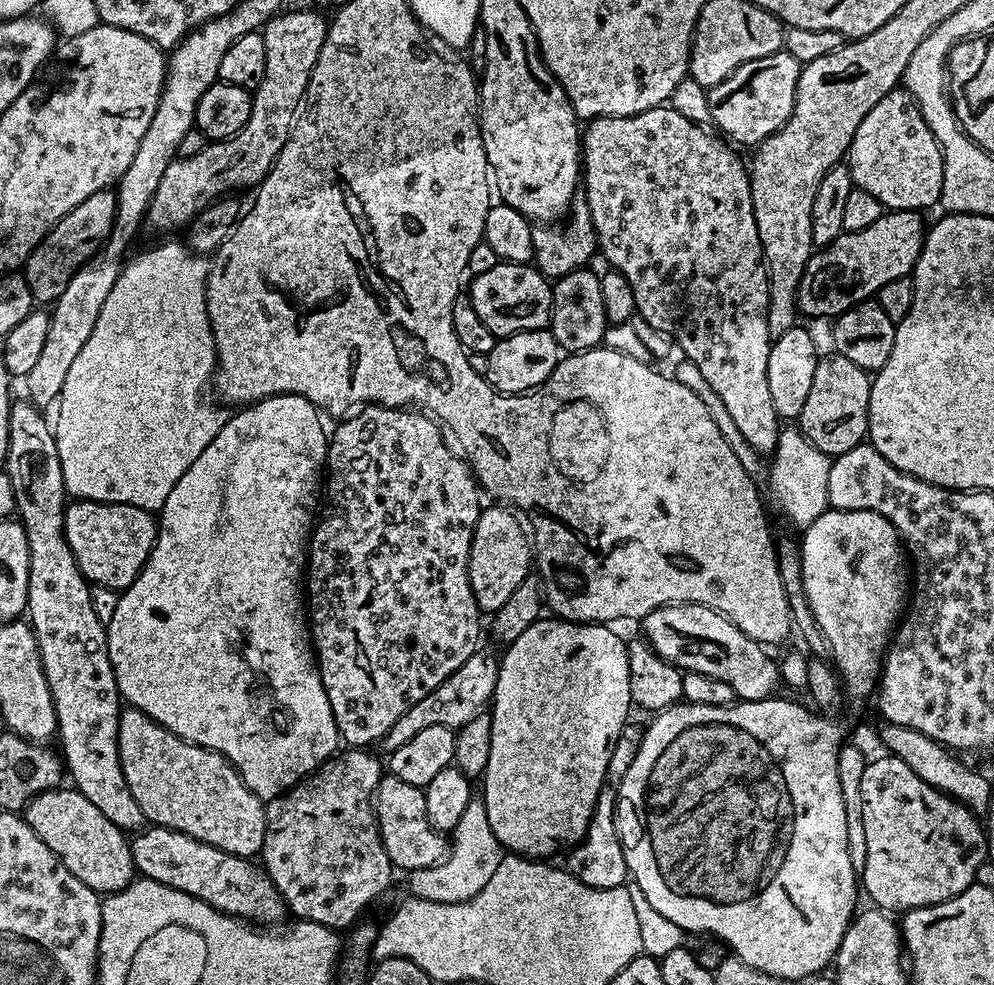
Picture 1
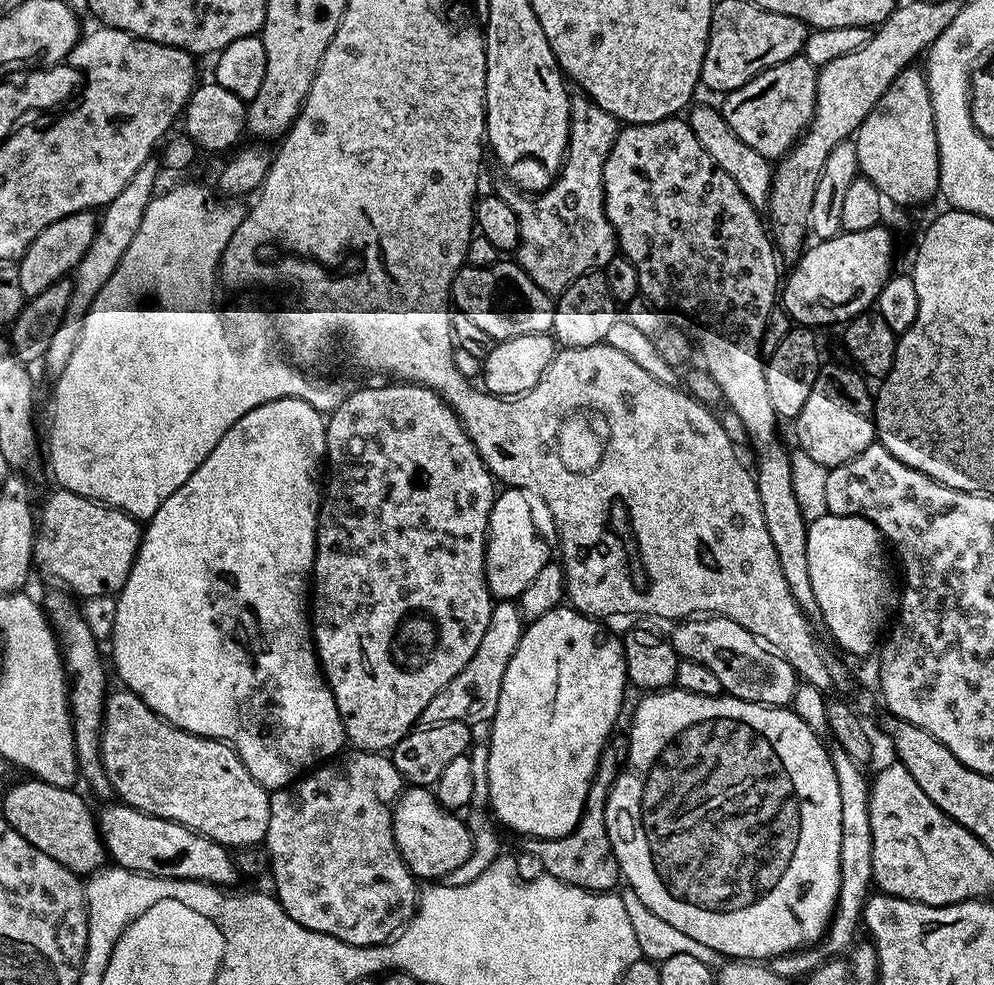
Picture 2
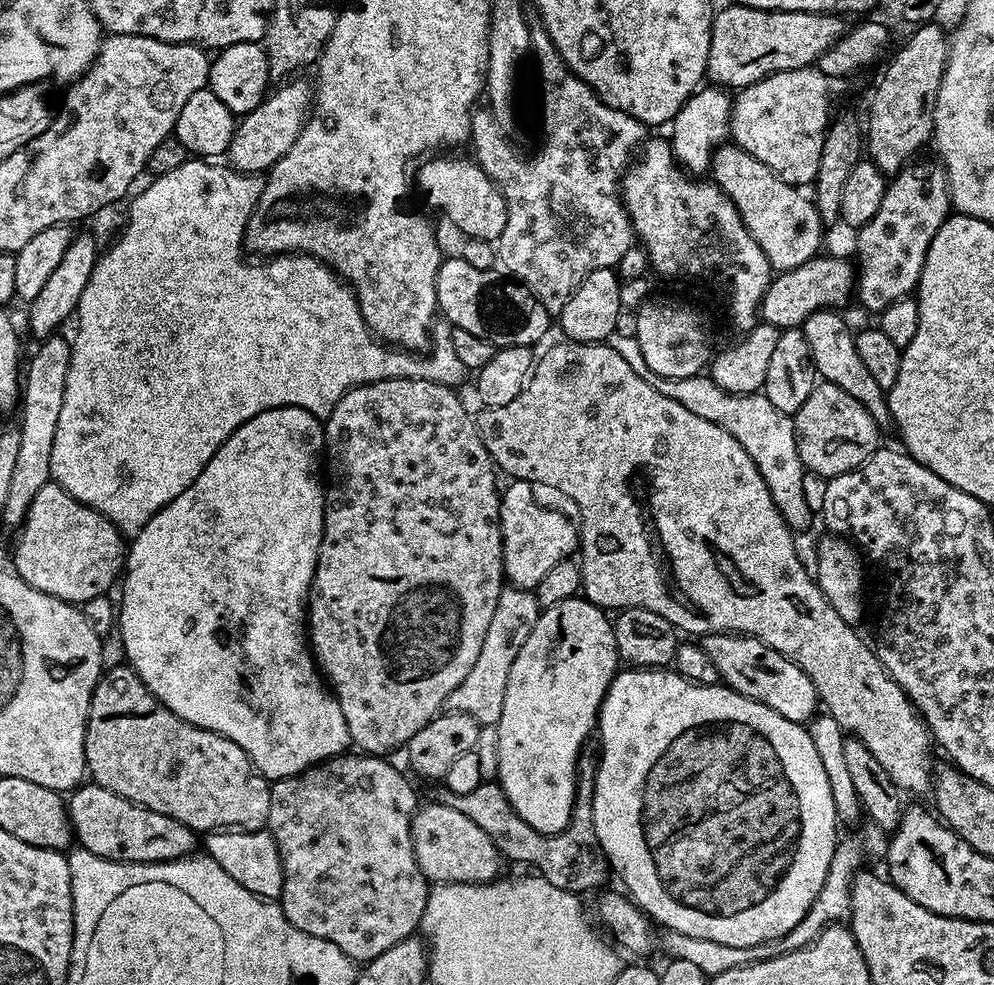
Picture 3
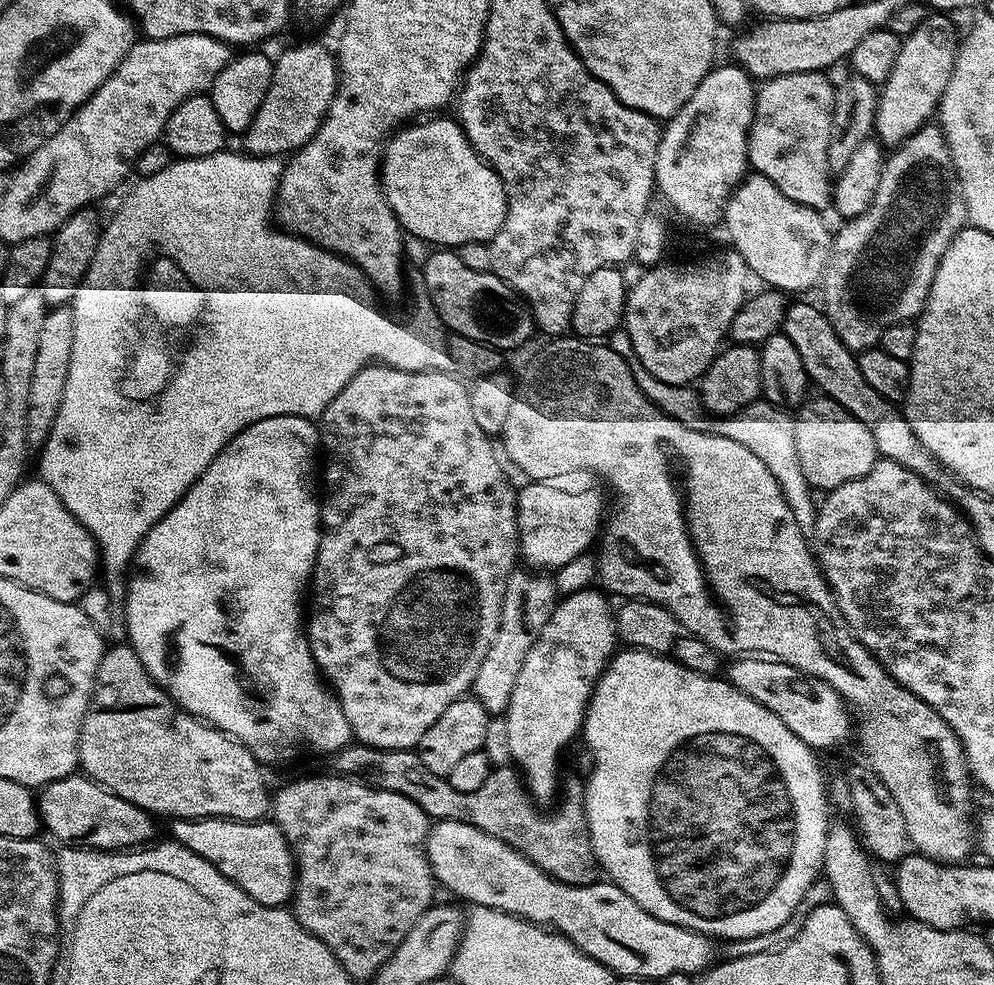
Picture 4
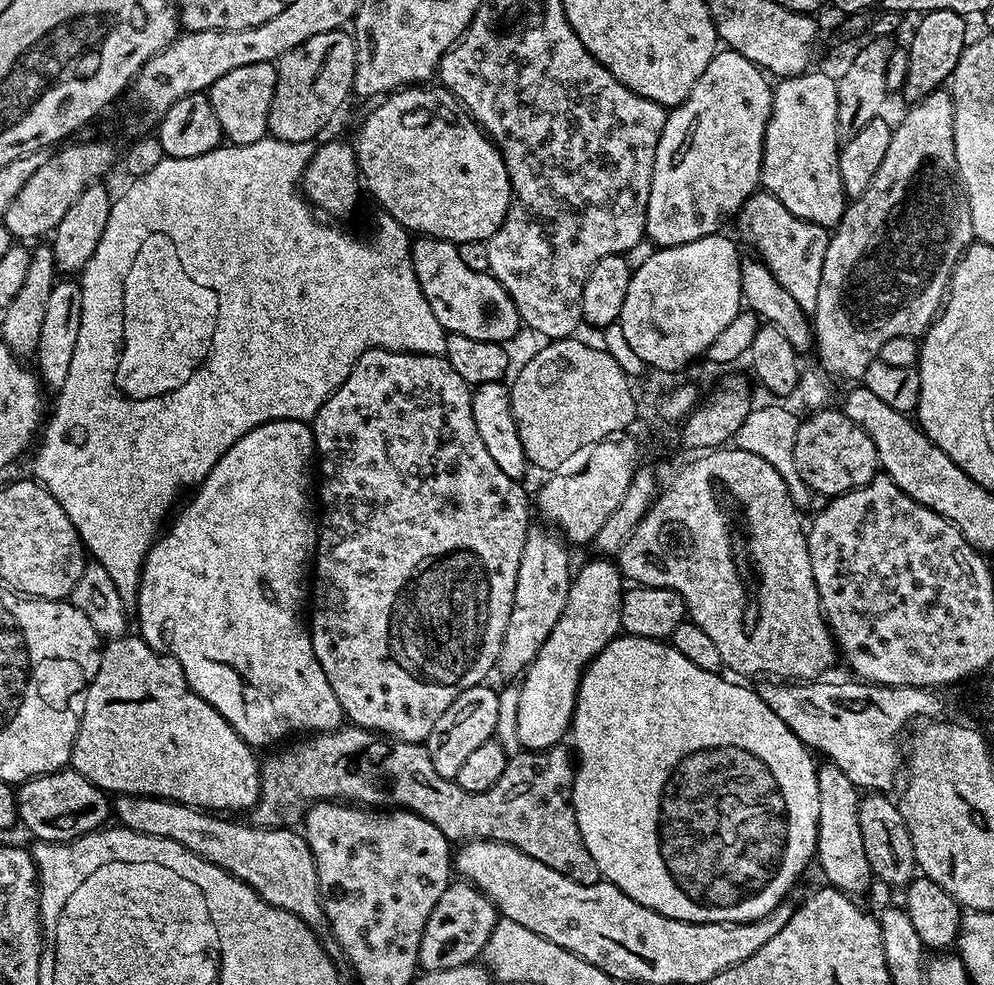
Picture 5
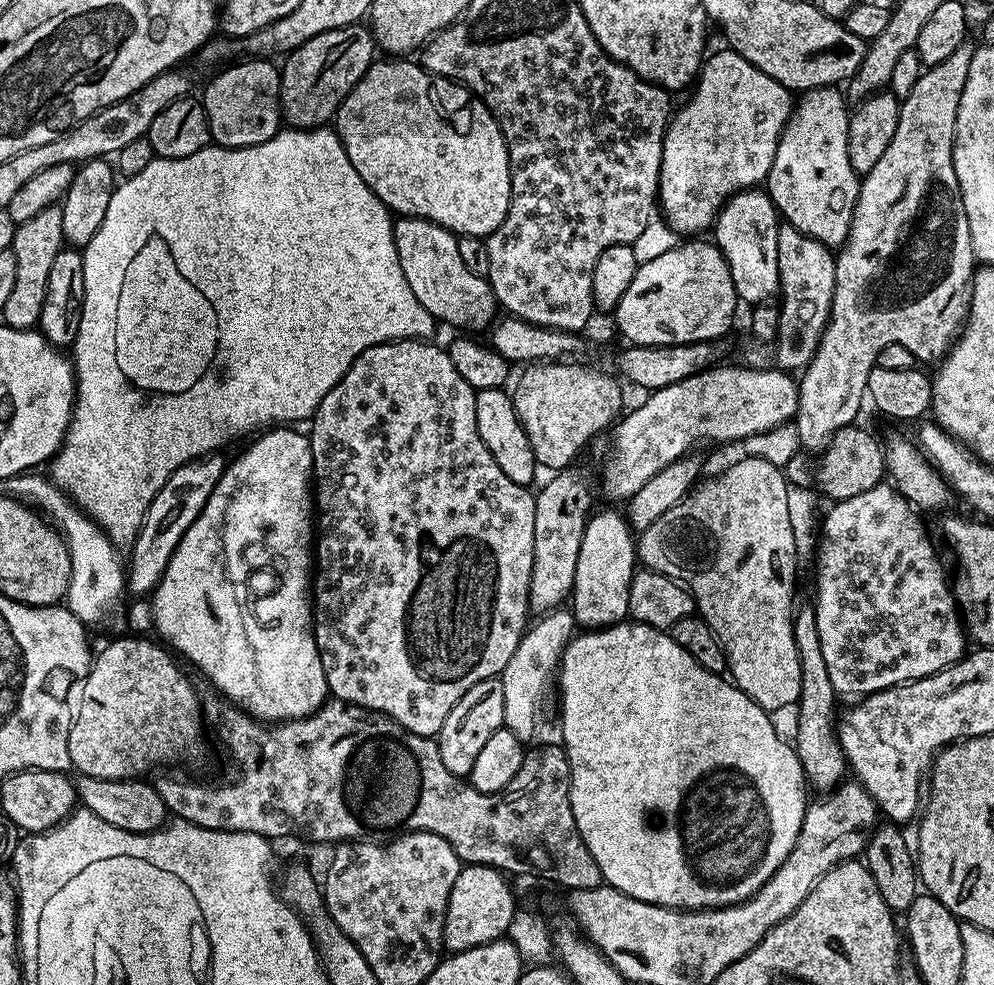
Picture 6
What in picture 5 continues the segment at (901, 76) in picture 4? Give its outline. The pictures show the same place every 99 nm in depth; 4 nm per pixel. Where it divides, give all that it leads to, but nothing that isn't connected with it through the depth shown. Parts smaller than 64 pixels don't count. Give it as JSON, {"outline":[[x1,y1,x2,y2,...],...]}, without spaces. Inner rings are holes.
{"outline":[[954,10,925,12,919,17,919,20,920,25,912,32,912,41,907,41,906,44,908,49,908,65,906,66,906,78,904,79,902,96,905,96,908,102,918,101,926,94,930,94,936,88,941,87,958,66,958,58,964,53,966,47,964,35,968,32,969,21,965,17,959,16]]}

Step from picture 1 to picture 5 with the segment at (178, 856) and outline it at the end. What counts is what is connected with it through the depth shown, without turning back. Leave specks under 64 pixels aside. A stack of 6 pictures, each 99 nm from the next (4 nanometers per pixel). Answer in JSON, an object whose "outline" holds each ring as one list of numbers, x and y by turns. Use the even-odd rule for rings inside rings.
{"outline":[[69,766,59,772,35,776,19,785,16,793,16,815,19,823,28,827,29,834,37,836,37,841,45,844,68,844,79,836,99,832,109,823,108,800,109,793]]}

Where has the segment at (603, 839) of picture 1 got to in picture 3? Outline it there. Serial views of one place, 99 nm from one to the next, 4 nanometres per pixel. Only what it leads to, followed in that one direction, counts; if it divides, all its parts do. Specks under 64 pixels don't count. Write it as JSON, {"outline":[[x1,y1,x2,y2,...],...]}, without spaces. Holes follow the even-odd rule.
{"outline":[[588,750,581,755,576,770,576,801,572,807,572,817,564,831,553,836,544,836,522,822,496,782,480,784,478,790,470,790,470,794,465,796,449,795,446,803,454,810,462,810,462,814,466,814,474,826,482,826,505,861,517,860,520,864,529,864,532,867,529,869,543,876,546,882,558,886,558,890,585,894,595,888,603,889,603,884,610,877,608,859,598,842,598,834,594,834,594,786,599,766,600,757,595,751]]}

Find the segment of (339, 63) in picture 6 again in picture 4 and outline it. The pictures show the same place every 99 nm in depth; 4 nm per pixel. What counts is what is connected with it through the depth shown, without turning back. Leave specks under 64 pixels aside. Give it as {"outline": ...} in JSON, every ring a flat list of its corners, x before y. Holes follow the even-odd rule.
{"outline":[[296,44,288,48,279,57,275,57,272,66,272,84,266,90,266,98,262,98,262,106,254,114,254,122,250,122,248,131,243,133,242,145,245,153,254,156,278,156,295,153,316,133,324,121,324,115,330,110,330,102,336,93,338,79,338,60,324,44]]}

